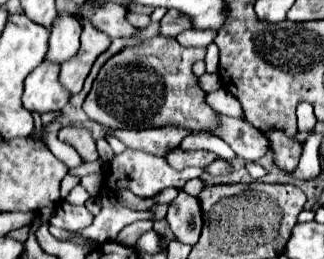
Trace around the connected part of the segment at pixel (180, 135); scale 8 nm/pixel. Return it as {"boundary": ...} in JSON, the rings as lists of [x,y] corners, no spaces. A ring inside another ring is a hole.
{"boundary":[[[162,127],[162,129],[144,129],[144,131],[114,131],[114,135],[130,149],[146,151],[154,155],[164,155],[168,149],[180,145],[180,141],[188,135],[186,129],[180,127]]]}

